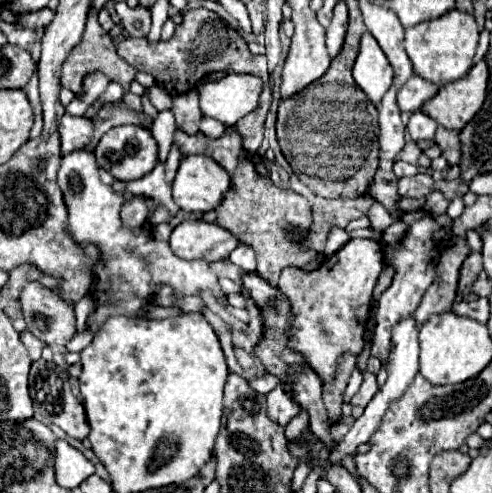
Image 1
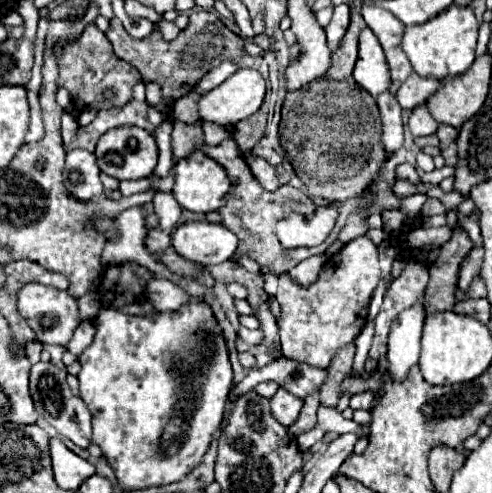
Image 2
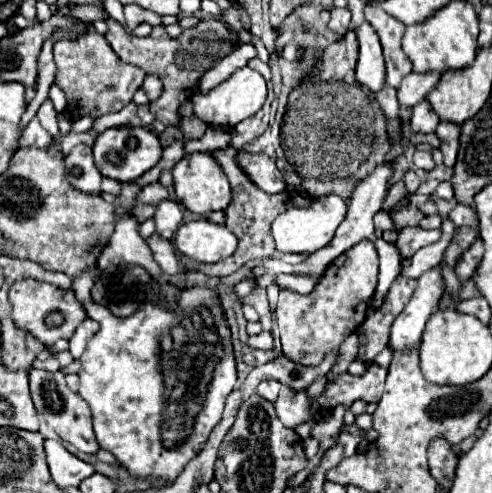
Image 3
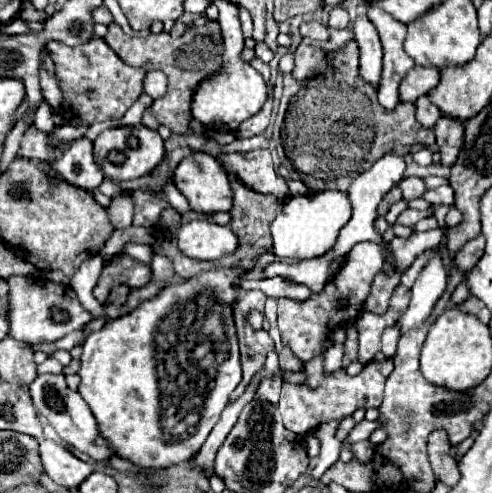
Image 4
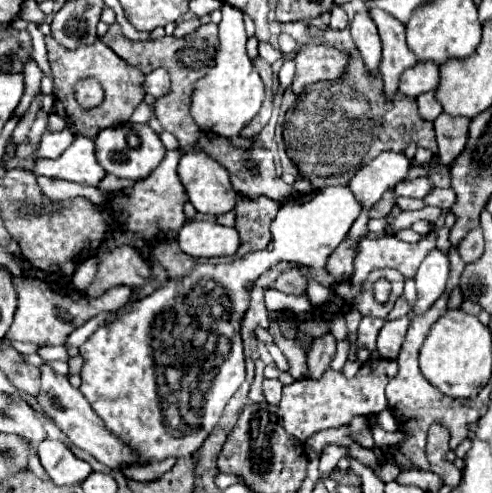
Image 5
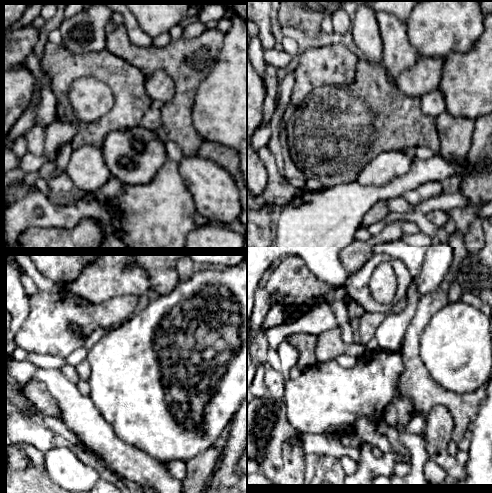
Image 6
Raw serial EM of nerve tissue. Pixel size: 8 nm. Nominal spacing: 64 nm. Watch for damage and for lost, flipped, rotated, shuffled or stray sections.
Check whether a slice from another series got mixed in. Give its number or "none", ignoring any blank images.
none

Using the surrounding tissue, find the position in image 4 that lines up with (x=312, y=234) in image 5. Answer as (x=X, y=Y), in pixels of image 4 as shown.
(x=312, y=234)

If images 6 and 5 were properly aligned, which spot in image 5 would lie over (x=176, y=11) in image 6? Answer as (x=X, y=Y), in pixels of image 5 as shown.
(x=172, y=6)

